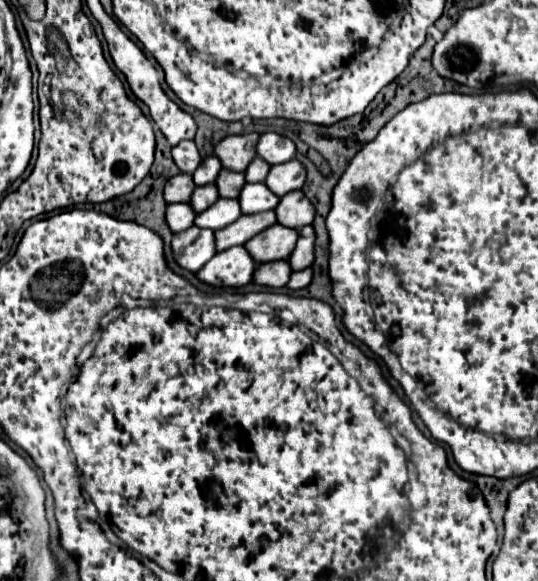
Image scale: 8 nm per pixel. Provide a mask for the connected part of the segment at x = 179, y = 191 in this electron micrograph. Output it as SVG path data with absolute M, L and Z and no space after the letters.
M179 174L179 176L173 176L171 180L167 180L165 190L163 190L163 198L167 200L167 204L189 202L193 190L195 190L193 178L189 174Z

